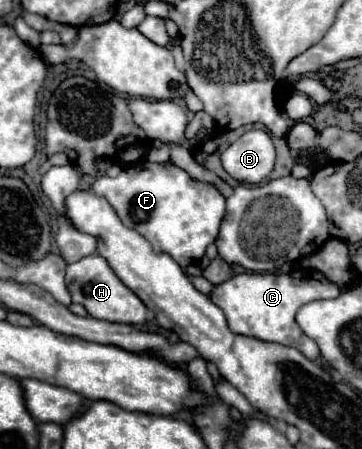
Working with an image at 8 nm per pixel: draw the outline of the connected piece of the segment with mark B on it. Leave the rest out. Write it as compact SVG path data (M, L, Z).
M251 129L221 153L223 169L237 181L261 183L275 167L275 145L267 131Z

